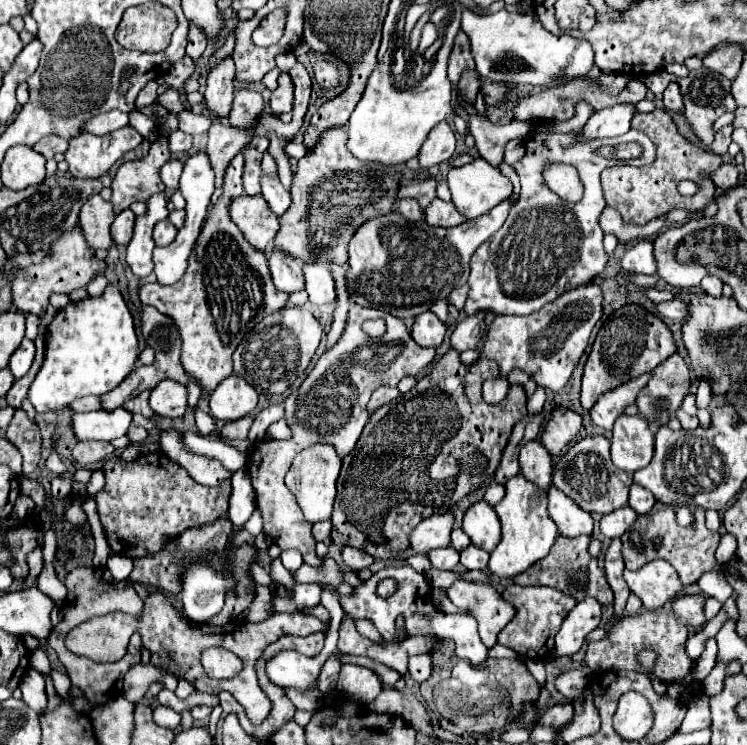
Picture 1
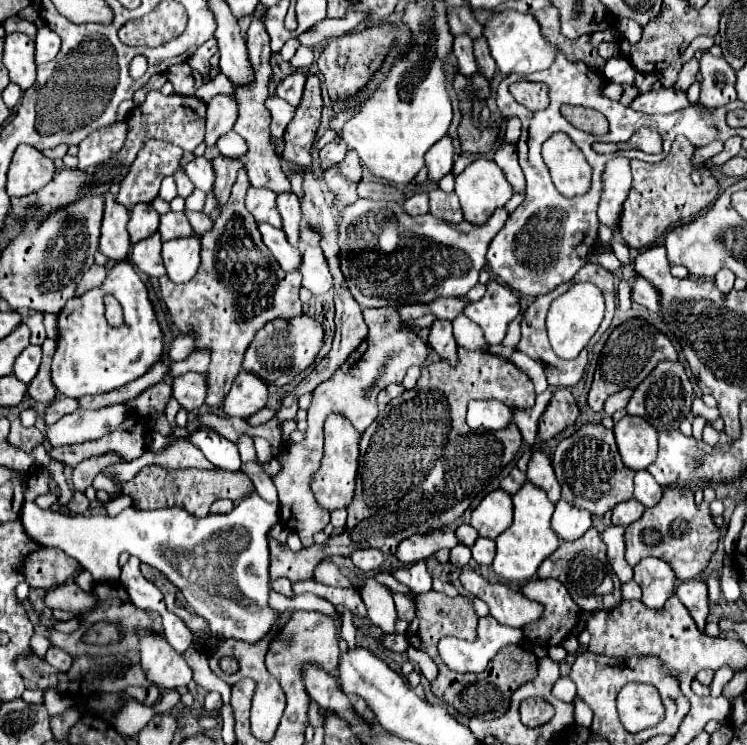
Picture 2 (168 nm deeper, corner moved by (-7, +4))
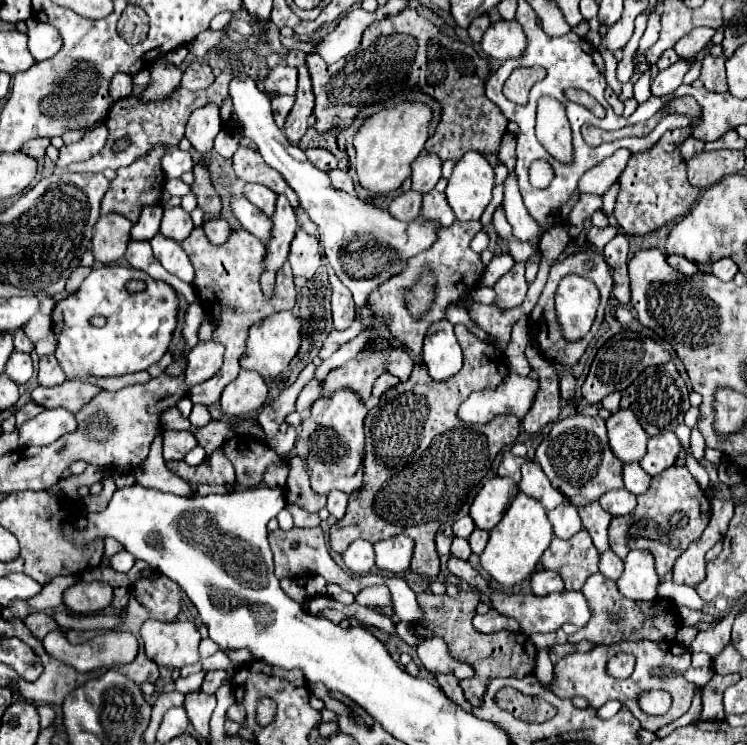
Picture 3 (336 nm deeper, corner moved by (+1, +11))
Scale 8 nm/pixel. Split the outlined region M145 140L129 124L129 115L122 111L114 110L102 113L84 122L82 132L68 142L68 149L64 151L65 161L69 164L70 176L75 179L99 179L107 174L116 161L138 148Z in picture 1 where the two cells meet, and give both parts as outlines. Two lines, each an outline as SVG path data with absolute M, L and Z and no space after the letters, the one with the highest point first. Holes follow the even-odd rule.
M114 110L86 120L82 126L82 132L103 136L113 130L126 127L127 124L129 124L129 115L122 111Z
M130 124L103 136L81 132L68 142L68 149L64 151L64 160L69 164L71 177L75 179L99 179L113 168L116 161L128 154L128 151L138 148L144 140L145 137L140 135Z

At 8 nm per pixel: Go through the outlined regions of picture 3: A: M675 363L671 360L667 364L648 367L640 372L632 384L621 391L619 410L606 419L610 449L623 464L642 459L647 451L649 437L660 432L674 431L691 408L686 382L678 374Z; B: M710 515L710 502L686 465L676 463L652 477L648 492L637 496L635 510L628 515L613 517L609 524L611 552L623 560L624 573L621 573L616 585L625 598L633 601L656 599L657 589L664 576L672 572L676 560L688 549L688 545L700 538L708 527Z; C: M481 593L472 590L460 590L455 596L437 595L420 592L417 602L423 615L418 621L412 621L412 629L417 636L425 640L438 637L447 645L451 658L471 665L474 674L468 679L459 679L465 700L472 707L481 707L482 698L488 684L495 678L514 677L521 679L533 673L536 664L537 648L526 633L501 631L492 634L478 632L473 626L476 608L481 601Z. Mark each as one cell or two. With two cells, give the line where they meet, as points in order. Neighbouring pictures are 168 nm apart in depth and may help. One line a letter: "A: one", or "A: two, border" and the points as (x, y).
A: two, border (619, 409), (628, 408), (649, 436)
B: two, border (623, 561), (632, 549), (642, 548), (648, 550), (655, 560), (655, 571), (661, 580)
C: one

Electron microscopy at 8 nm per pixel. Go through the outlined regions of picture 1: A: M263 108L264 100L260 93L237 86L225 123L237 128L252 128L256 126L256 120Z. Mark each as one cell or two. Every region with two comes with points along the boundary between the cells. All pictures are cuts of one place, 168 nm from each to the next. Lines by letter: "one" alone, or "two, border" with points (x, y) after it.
A: one

